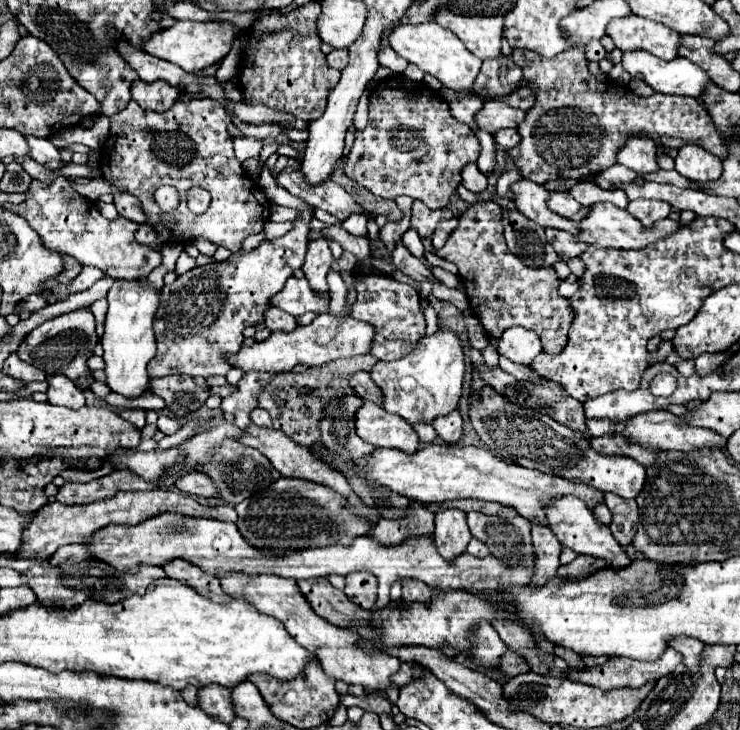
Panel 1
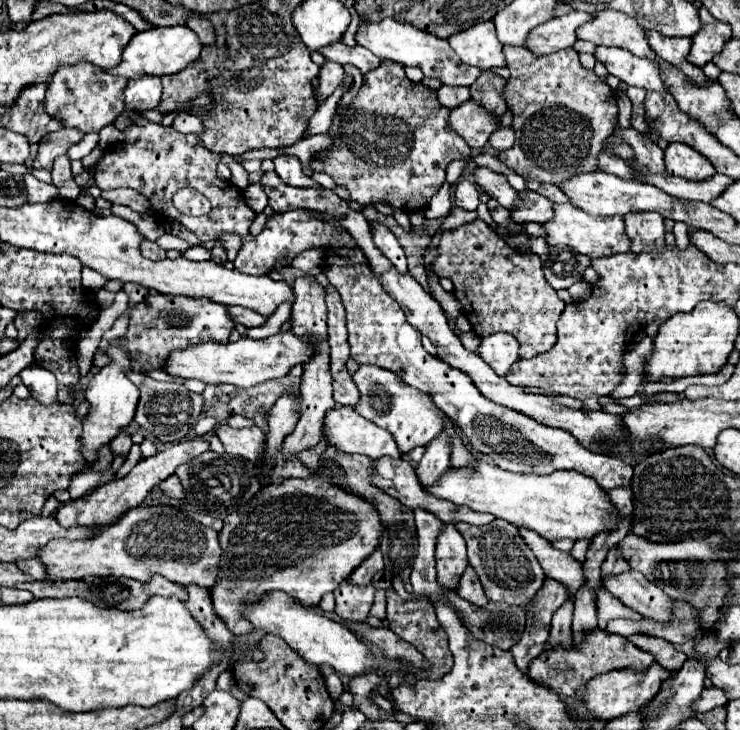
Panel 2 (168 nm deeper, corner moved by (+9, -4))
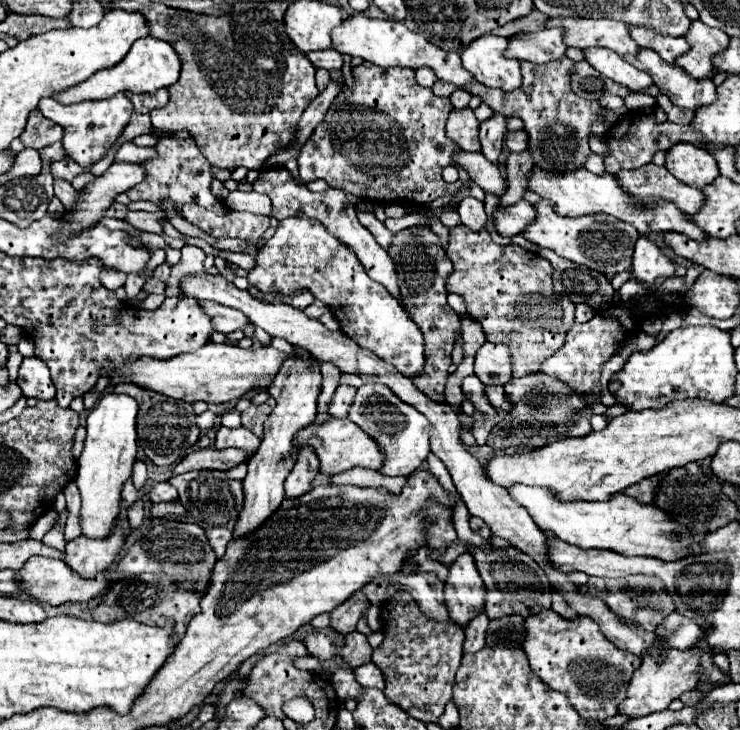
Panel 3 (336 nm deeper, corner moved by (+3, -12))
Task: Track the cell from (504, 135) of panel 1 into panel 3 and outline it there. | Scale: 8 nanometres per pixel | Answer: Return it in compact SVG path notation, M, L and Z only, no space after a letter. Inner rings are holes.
M524 130L508 132L506 134L506 146L510 152L524 152L528 146L528 134Z

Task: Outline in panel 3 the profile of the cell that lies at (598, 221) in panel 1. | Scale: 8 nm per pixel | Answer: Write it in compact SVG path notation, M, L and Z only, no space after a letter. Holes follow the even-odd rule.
M540 200L534 206L538 210L536 222L522 232L530 242L534 242L536 246L554 250L558 256L572 260L578 266L598 270L604 276L614 276L618 272L630 270L634 244L638 238L638 232L634 228L630 228L630 226L620 228L618 220L604 218L602 214L600 216L566 218L566 216L560 216L558 212L554 212L554 206L548 200Z

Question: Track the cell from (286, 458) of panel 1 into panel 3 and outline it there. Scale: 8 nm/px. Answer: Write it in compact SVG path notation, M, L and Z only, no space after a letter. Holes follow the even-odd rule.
M220 426L220 430L216 432L214 446L216 448L242 448L242 450L248 452L248 456L252 456L256 452L256 448L260 446L260 438L256 438L244 426L234 428L234 430Z

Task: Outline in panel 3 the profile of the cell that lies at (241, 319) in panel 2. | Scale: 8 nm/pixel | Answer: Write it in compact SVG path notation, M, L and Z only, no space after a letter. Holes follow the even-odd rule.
M202 300L200 306L202 306L204 312L212 318L216 332L230 334L230 332L234 332L234 330L244 330L244 328L250 324L250 320L248 320L242 312L238 312L238 310L234 310L234 308L228 308L228 306L222 306L222 304L218 304L218 302Z

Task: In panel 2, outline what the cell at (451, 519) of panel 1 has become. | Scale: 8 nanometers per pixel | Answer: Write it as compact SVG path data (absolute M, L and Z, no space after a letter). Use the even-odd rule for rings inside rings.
M444 524L442 534L436 544L436 570L438 584L448 590L458 590L460 578L468 566L464 538L456 532L454 524Z

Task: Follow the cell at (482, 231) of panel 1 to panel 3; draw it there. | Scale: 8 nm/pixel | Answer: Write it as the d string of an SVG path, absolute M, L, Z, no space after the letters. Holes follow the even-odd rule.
M456 226L450 230L450 242L446 246L446 256L452 260L454 270L446 280L446 290L460 294L466 302L466 312L482 324L488 342L502 342L510 346L512 352L512 376L526 376L538 372L540 364L552 356L562 344L566 332L574 324L574 304L564 300L552 290L552 266L548 260L520 246L500 246L490 240L490 234L482 228L478 232Z

